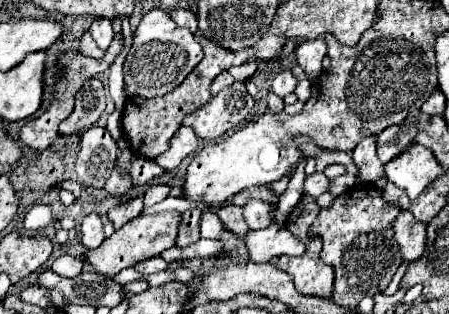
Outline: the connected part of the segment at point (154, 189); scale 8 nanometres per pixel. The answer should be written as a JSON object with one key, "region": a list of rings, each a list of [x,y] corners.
{"region":[[[155,183],[155,185],[151,185],[151,187],[145,191],[145,207],[163,201],[169,193],[171,193],[169,185],[163,185],[163,183]]]}

